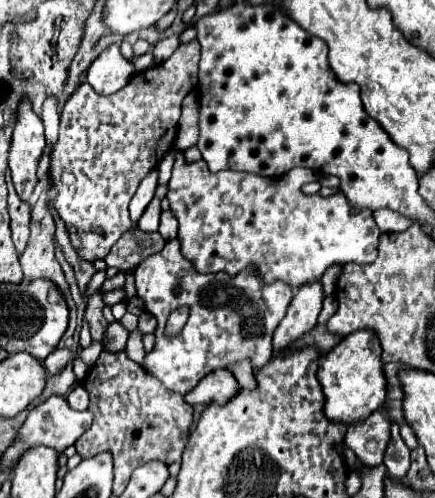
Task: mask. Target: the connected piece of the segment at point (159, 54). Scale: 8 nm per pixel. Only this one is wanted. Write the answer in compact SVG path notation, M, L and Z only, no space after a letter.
M169 35L169 37L165 37L163 41L159 41L155 47L153 47L153 55L157 57L157 59L161 59L161 61L165 61L177 47L179 47L179 35Z

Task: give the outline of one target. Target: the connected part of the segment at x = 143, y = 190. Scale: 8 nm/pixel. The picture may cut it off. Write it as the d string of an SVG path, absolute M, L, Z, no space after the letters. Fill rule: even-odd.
M153 169L141 179L139 189L137 189L137 193L133 195L133 199L129 203L129 213L131 213L133 223L137 223L137 219L145 211L145 207L151 203L153 195L155 195L155 189L157 189L157 177L159 177L159 173L157 173L157 169Z

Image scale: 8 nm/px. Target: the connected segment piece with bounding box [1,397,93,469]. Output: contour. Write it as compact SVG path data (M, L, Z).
M49 397L45 403L37 405L29 413L25 425L21 427L21 433L17 435L17 441L11 445L11 449L5 451L5 461L1 461L1 465L5 465L5 469L13 467L27 449L39 447L39 445L45 445L45 447L51 447L51 449L63 453L69 445L73 445L91 427L91 423L93 423L93 413L91 411L81 411L79 413L79 411L71 409L63 397Z

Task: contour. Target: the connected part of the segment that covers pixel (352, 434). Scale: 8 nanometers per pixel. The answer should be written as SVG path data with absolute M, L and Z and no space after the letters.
M375 411L363 423L349 425L345 445L365 463L365 467L377 467L383 463L385 445L389 441L389 419Z

